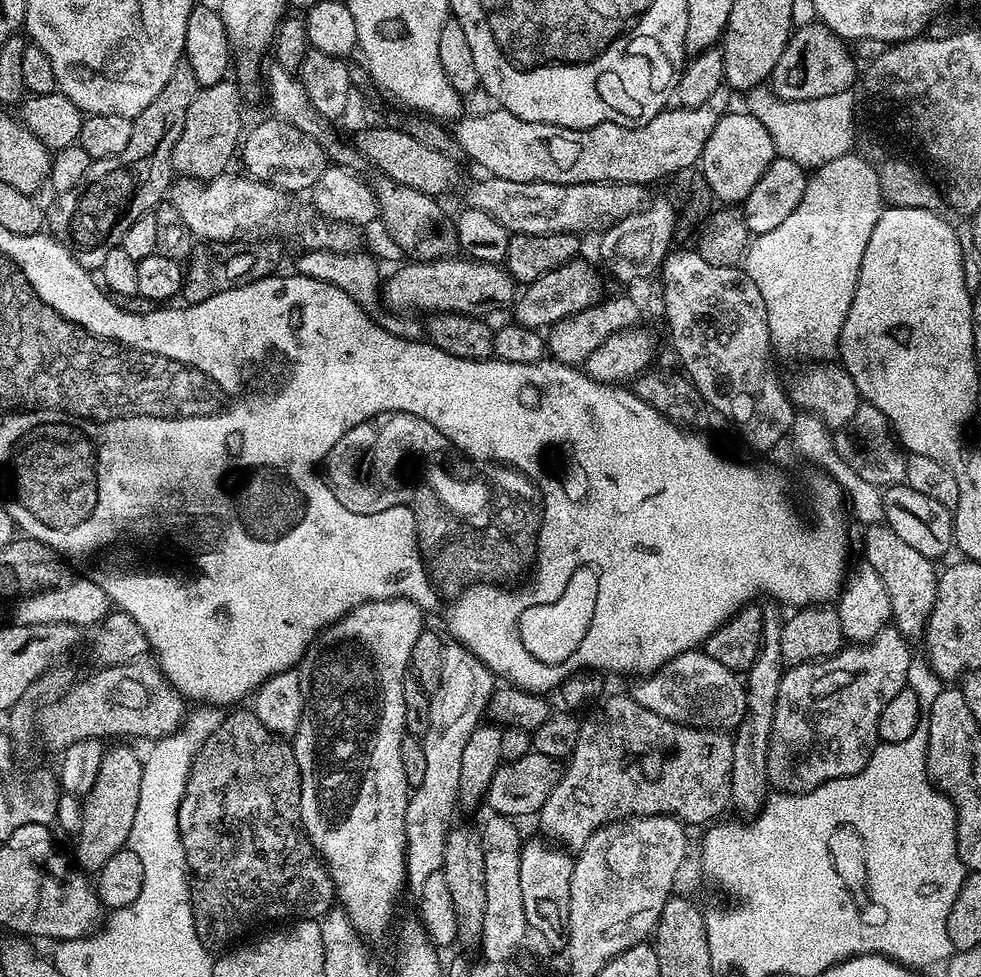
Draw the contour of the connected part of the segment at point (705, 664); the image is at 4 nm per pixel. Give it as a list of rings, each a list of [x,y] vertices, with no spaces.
[[[702,650],[683,652],[670,658],[657,672],[637,679],[632,697],[638,706],[646,706],[654,714],[675,724],[691,728],[735,730],[746,712],[746,690],[743,679],[722,662],[714,662]]]

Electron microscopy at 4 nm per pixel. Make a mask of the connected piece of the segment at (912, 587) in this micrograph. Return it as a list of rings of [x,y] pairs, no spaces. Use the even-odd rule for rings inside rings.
[[[886,523],[869,524],[864,532],[863,559],[886,582],[886,594],[890,594],[891,623],[906,638],[923,637],[924,627],[928,625],[930,610],[934,610],[936,597],[936,582],[938,568],[933,561],[928,560],[918,550],[913,550],[903,538],[898,538],[894,530]]]

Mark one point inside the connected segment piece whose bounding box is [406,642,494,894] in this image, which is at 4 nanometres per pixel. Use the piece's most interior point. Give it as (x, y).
(458, 704)

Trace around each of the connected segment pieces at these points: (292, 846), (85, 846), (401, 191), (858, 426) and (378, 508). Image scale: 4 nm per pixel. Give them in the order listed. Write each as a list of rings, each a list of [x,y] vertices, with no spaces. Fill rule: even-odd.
[[[232,710],[227,713],[222,726],[207,738],[205,744],[198,750],[196,756],[193,758],[192,768],[189,771],[189,780],[186,782],[185,794],[181,800],[180,809],[178,810],[178,826],[181,832],[182,846],[185,847],[185,866],[188,874],[189,896],[192,899],[194,926],[196,927],[198,938],[209,950],[223,949],[225,946],[231,945],[233,942],[239,941],[247,928],[252,928],[255,924],[268,924],[271,920],[280,920],[276,922],[295,922],[297,920],[315,920],[319,921],[321,918],[327,916],[329,910],[337,903],[336,887],[330,877],[328,877],[328,868],[324,865],[324,861],[320,859],[315,846],[308,840],[308,835],[304,832],[304,823],[300,821],[300,771],[298,770],[298,762],[296,761],[296,753],[293,745],[289,743],[285,737],[277,736],[275,732],[266,730],[266,726],[262,726],[262,722],[258,722],[255,711],[248,710],[248,712],[236,712],[240,710]]]
[[[127,743],[113,744],[116,745],[109,747],[100,760],[100,769],[92,778],[90,790],[82,797],[82,830],[74,836],[75,863],[88,874],[99,872],[109,858],[126,847],[138,809],[144,761],[136,757],[134,749],[124,745]]]
[[[379,175],[372,182],[378,216],[391,240],[406,254],[408,258],[419,262],[421,260],[443,259],[451,255],[456,248],[456,233],[453,227],[440,227],[442,218],[441,204],[435,197],[422,194],[413,187],[404,186]]]
[[[861,403],[858,410],[854,410],[854,418],[846,422],[846,426],[835,429],[832,441],[846,466],[854,470],[859,478],[870,482],[881,490],[892,484],[902,484],[906,481],[906,466],[908,461],[902,451],[893,431],[888,427],[887,418],[874,405]]]
[[[405,412],[375,413],[364,420],[356,420],[341,437],[323,451],[314,465],[314,478],[322,480],[323,488],[328,488],[330,498],[337,503],[338,510],[348,512],[348,516],[368,520],[382,518],[384,512],[396,512],[396,508],[404,508],[408,516],[413,516],[412,529],[419,515],[416,508],[420,496],[427,487],[427,471],[430,463],[430,450],[434,437],[426,418]]]

